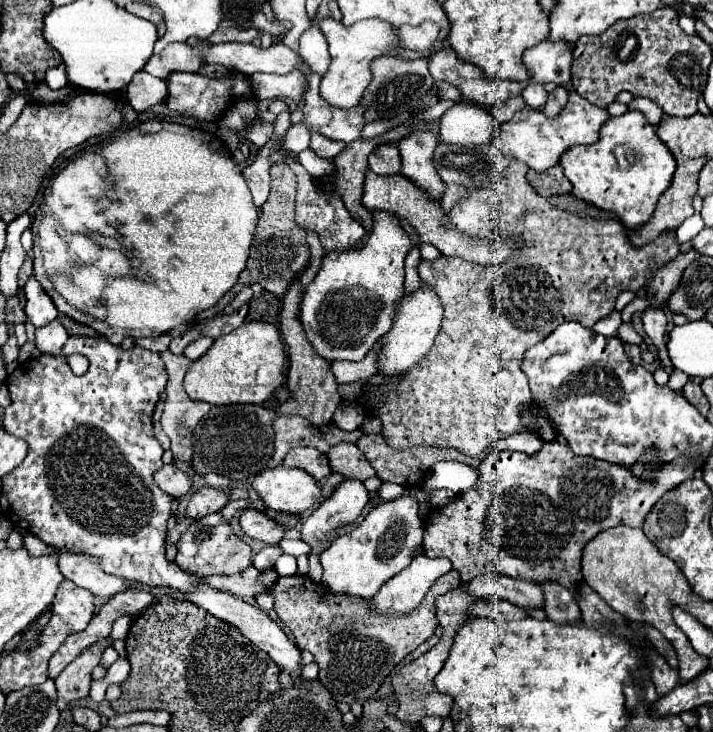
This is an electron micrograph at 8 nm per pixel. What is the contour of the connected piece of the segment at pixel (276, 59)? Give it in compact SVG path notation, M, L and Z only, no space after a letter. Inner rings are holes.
M218 43L204 51L206 63L218 63L226 69L238 69L246 75L254 73L290 73L300 67L300 55L284 43L274 43L270 49L244 43Z

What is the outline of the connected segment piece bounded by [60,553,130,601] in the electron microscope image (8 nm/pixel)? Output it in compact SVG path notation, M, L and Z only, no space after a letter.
M68 553L68 557L60 559L60 571L66 579L74 581L78 587L92 591L96 597L104 601L116 593L130 589L128 581L122 581L122 577L106 573L96 557L82 557Z

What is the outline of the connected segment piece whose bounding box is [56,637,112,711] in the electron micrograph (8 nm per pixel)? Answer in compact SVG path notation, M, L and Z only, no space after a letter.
M102 637L102 641L96 641L92 647L84 649L58 677L56 677L56 689L58 689L58 707L64 711L70 707L76 699L82 699L88 695L88 687L92 683L92 671L102 659L102 651L112 645L110 637Z

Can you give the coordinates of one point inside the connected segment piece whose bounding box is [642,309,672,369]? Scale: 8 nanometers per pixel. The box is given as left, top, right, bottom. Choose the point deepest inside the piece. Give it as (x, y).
(655, 322)

